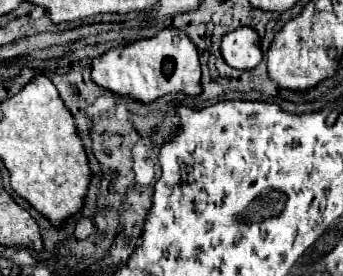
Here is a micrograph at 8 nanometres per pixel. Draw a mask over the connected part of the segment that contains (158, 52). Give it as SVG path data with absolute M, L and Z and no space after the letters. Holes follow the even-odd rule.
M164 28L156 36L146 40L136 40L126 46L108 50L106 54L92 60L92 80L120 96L132 96L140 102L152 102L170 92L200 94L200 62L196 44L184 30ZM174 58L176 70L170 76L162 74L162 60Z

